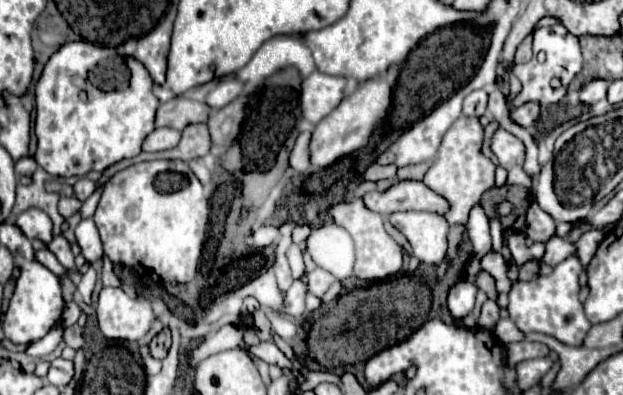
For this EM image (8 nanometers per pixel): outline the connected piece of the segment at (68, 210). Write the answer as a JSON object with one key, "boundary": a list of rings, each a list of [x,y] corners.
{"boundary":[[[63,196],[63,198],[59,200],[59,214],[61,214],[63,218],[73,216],[75,212],[79,212],[79,208],[81,208],[81,202],[75,200],[75,196],[71,196],[71,198]]]}

